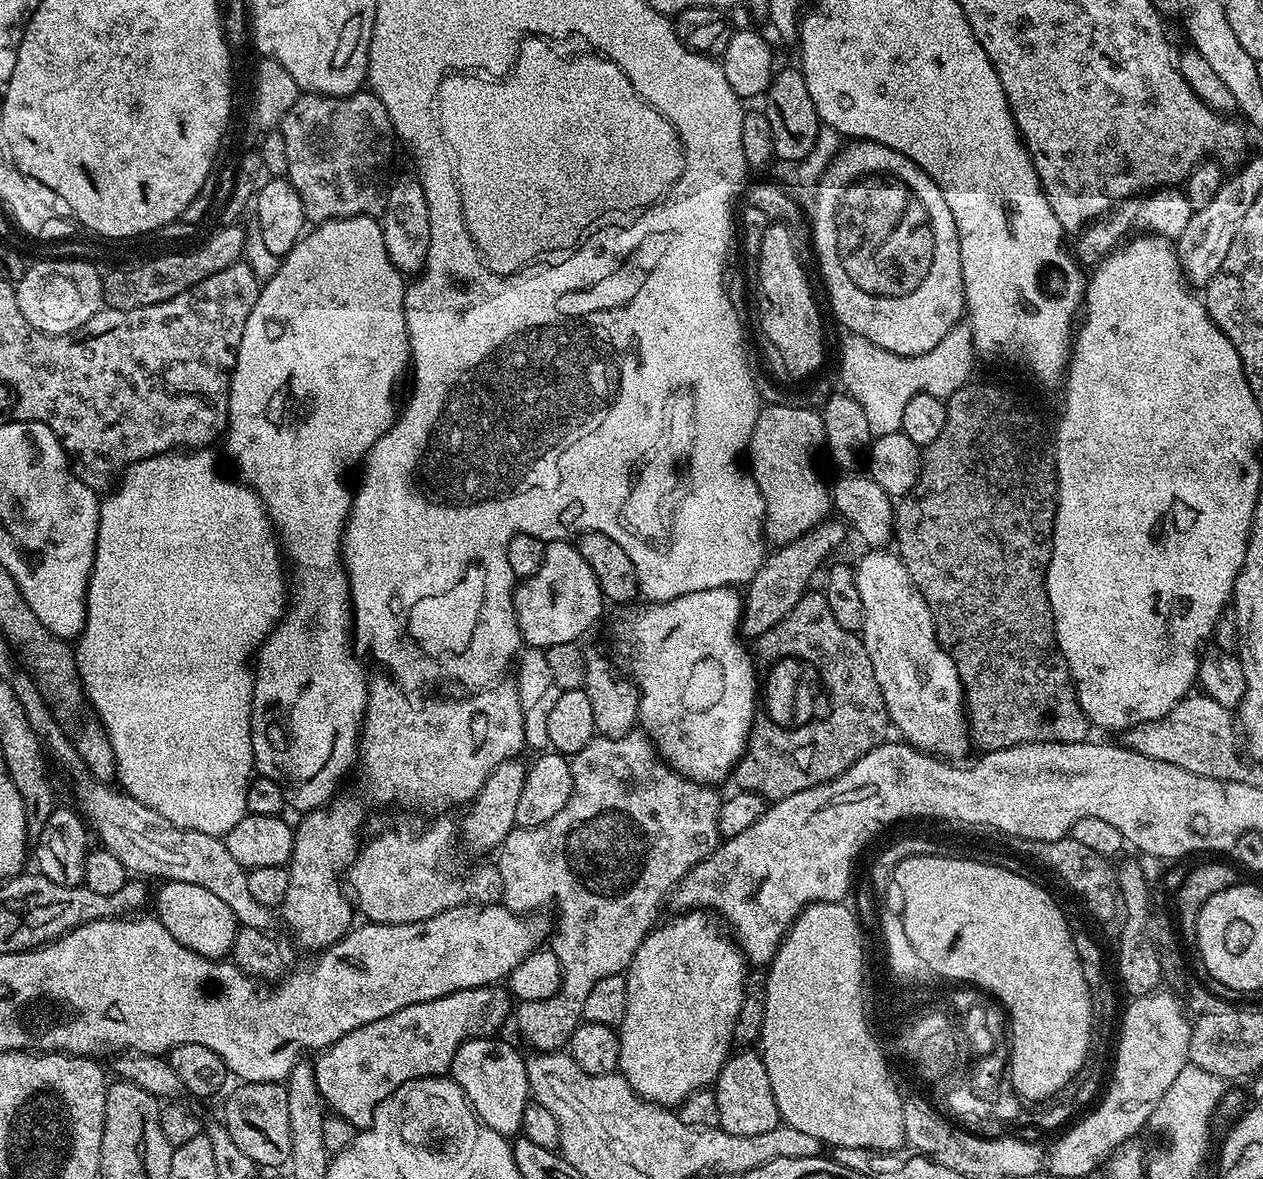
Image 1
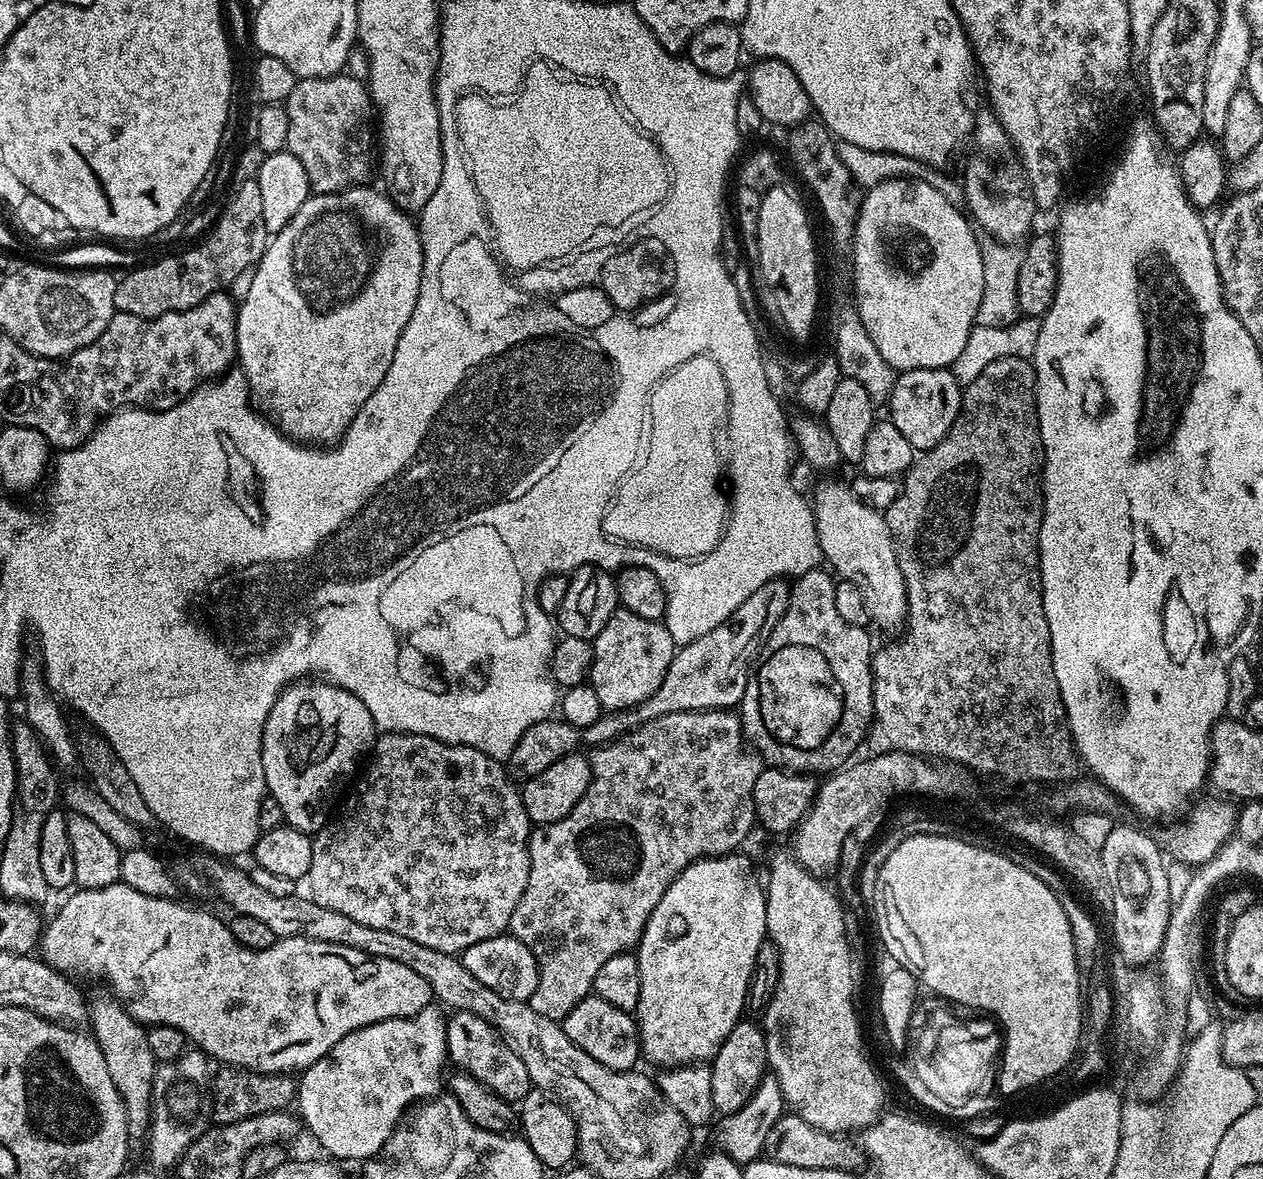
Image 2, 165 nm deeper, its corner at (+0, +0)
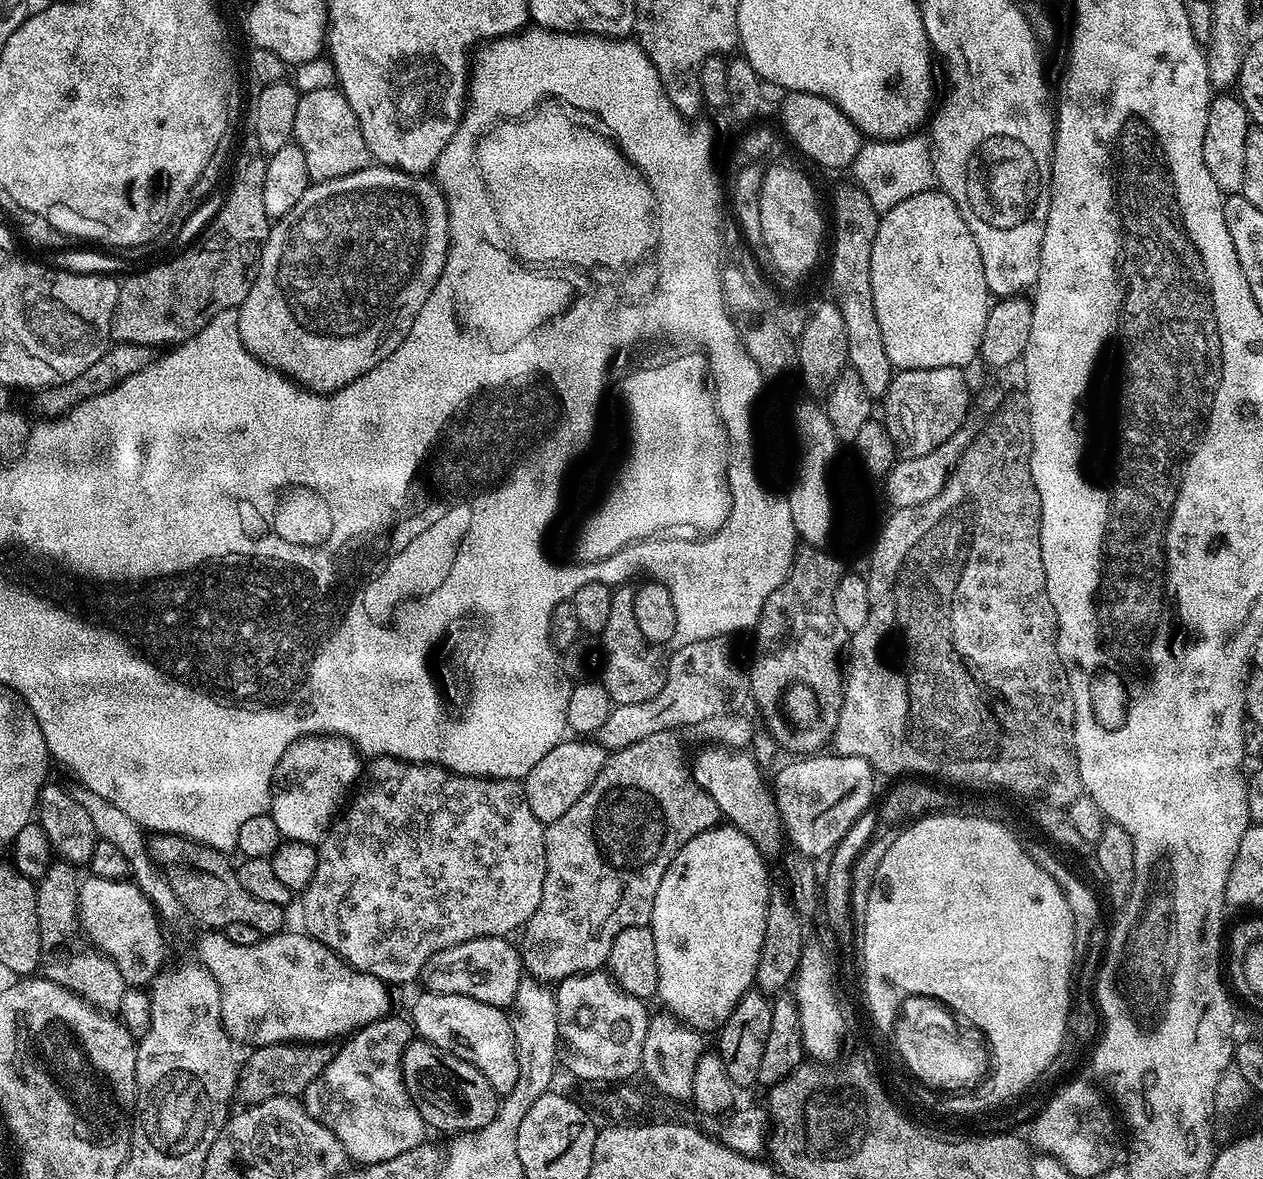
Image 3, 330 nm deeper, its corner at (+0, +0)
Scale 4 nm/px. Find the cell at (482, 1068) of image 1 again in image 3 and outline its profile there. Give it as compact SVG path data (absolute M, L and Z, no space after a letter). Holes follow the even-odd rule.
M424 990L412 1008L410 1020L415 1031L435 1048L453 1052L458 1059L473 1064L488 1079L490 1086L494 1086L497 1094L514 1090L520 1077L520 1062L512 1020L505 1009L478 1002L478 998Z

